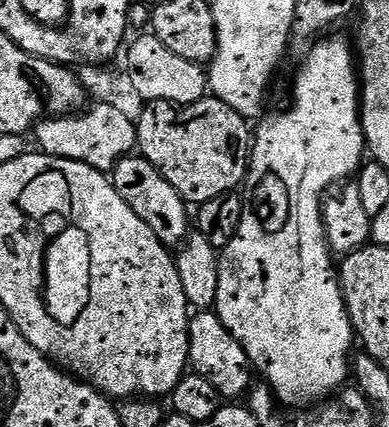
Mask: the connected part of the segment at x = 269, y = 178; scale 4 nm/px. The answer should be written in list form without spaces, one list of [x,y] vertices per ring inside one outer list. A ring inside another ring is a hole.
[[[328,35],[317,40],[309,48],[313,49],[305,55],[304,62],[301,63],[300,70],[296,73],[296,82],[292,85],[292,109],[278,114],[277,117],[266,118],[267,116],[265,116],[259,122],[259,124],[261,123],[260,130],[257,133],[255,130],[254,140],[250,145],[248,168],[242,182],[244,202],[242,219],[238,223],[238,231],[234,235],[234,239],[230,239],[228,246],[219,254],[218,299],[214,306],[214,312],[222,319],[226,331],[230,331],[230,335],[234,335],[234,339],[238,339],[238,343],[242,343],[253,370],[259,376],[261,373],[265,377],[261,378],[271,386],[277,402],[284,407],[287,405],[296,405],[292,407],[315,406],[317,403],[323,402],[333,391],[339,390],[347,382],[344,380],[347,377],[349,380],[350,377],[348,352],[352,349],[352,341],[354,345],[354,330],[352,320],[348,317],[348,308],[344,302],[344,292],[340,289],[338,269],[334,261],[332,265],[334,254],[328,247],[328,241],[324,238],[324,221],[320,217],[320,206],[329,190],[347,182],[359,170],[362,158],[366,153],[366,142],[364,128],[360,122],[360,94],[362,91],[358,82],[358,65],[354,60],[354,49],[349,42],[348,46],[342,38],[332,36],[336,35]]]

